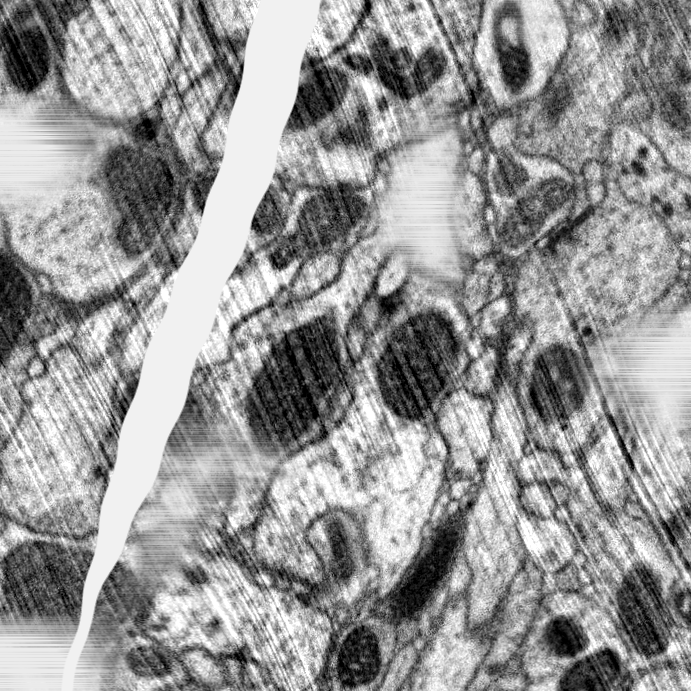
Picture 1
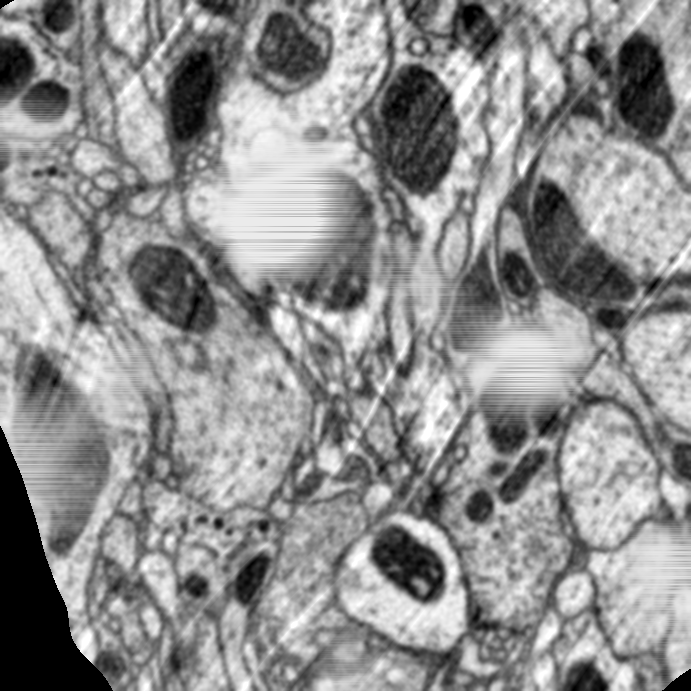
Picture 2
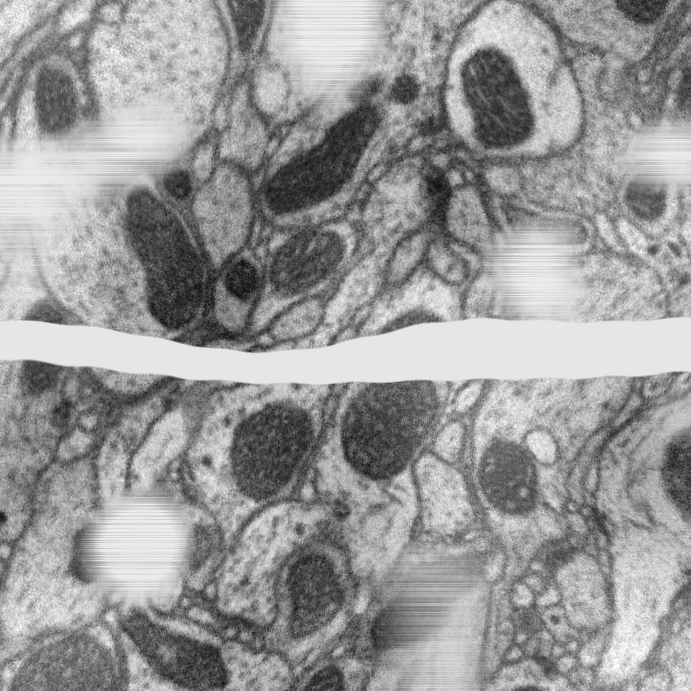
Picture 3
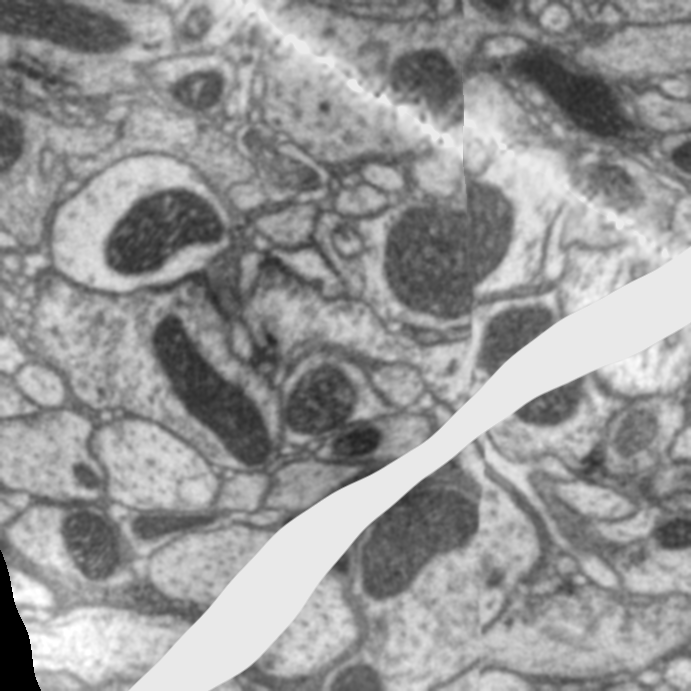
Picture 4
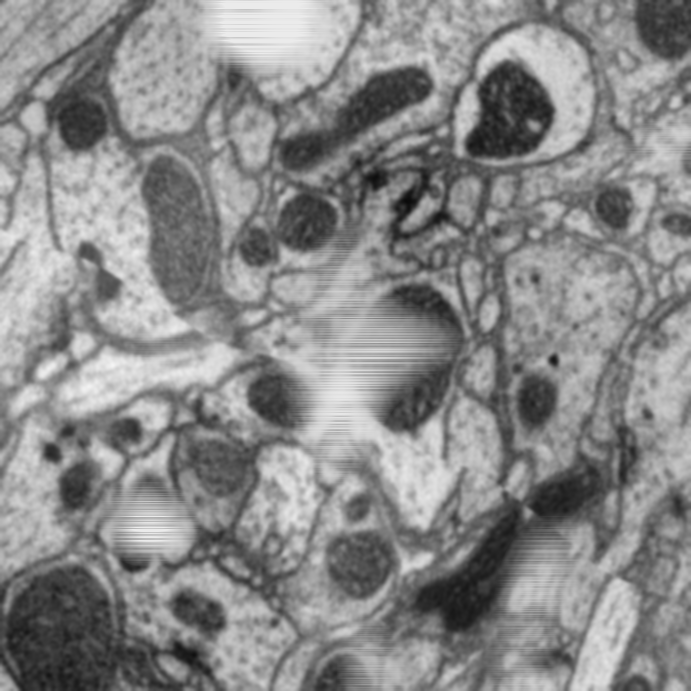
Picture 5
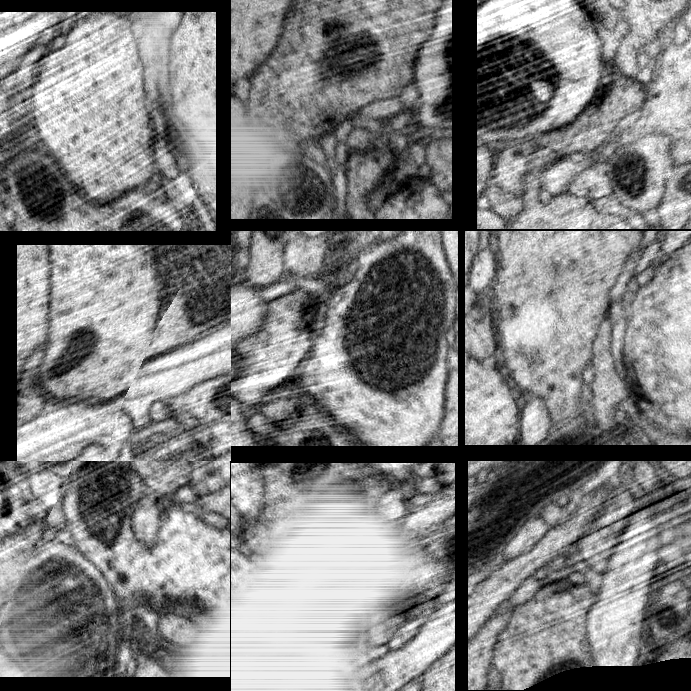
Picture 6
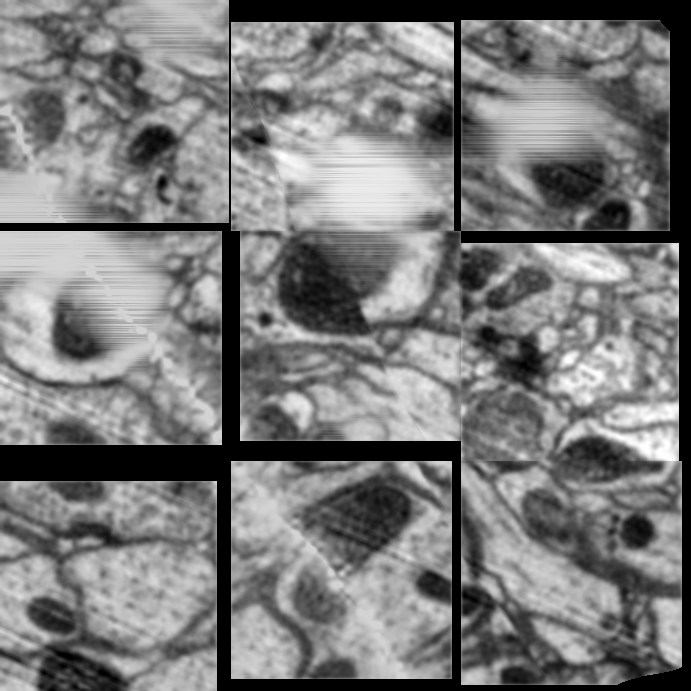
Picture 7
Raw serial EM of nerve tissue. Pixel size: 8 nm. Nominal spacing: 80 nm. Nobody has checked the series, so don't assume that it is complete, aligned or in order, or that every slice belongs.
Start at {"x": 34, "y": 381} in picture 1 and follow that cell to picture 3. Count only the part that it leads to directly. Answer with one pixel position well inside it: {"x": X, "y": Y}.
{"x": 60, "y": 576}

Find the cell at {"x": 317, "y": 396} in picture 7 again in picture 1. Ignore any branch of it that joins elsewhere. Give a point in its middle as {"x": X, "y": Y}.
{"x": 317, "y": 273}

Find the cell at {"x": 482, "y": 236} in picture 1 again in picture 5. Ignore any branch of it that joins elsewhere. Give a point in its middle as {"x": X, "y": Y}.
{"x": 463, "y": 205}

